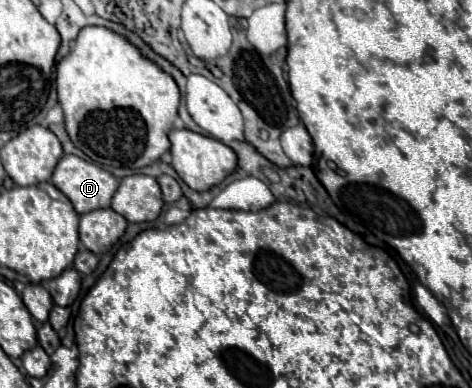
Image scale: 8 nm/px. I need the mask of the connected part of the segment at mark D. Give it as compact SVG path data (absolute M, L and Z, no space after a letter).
M64 155L60 159L50 183L72 201L78 215L108 209L118 189L118 179L108 171L74 155Z

